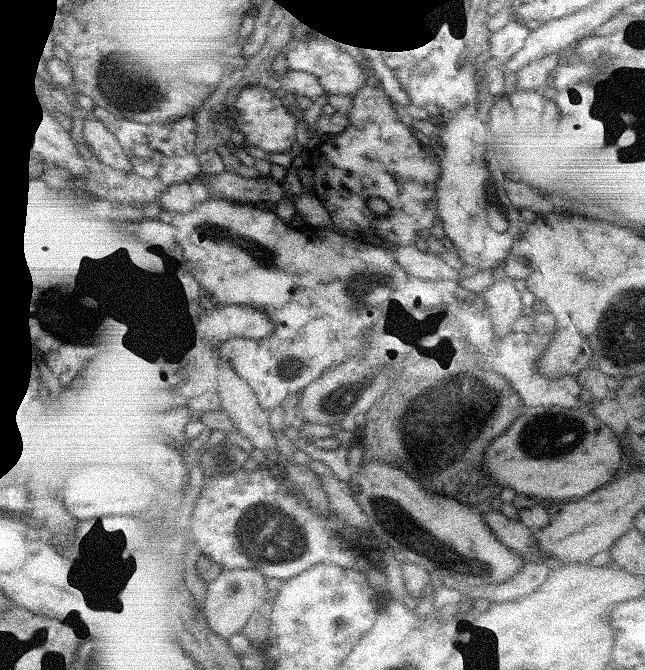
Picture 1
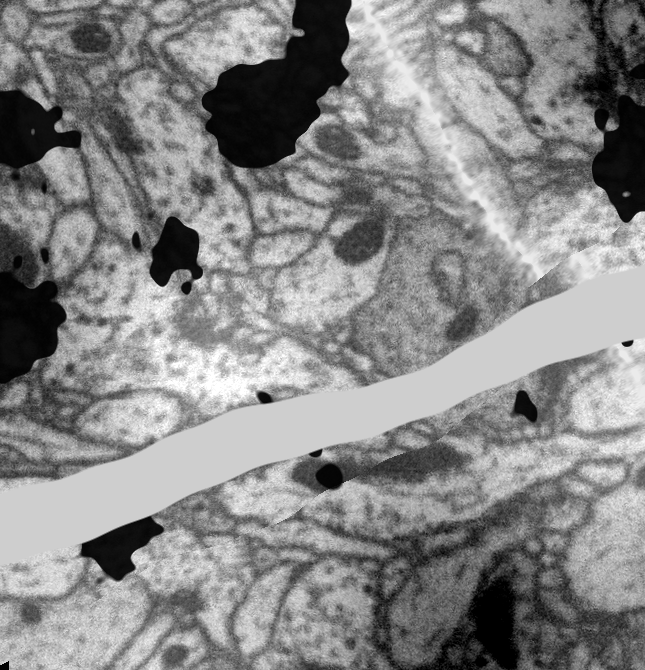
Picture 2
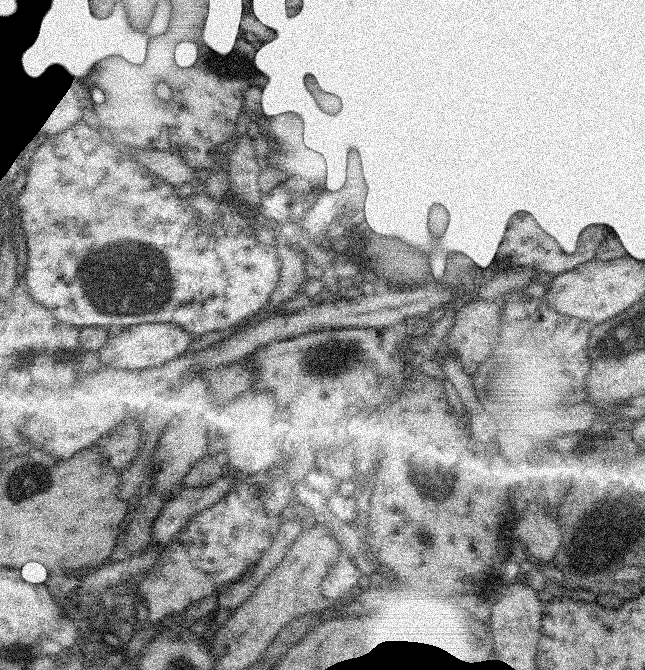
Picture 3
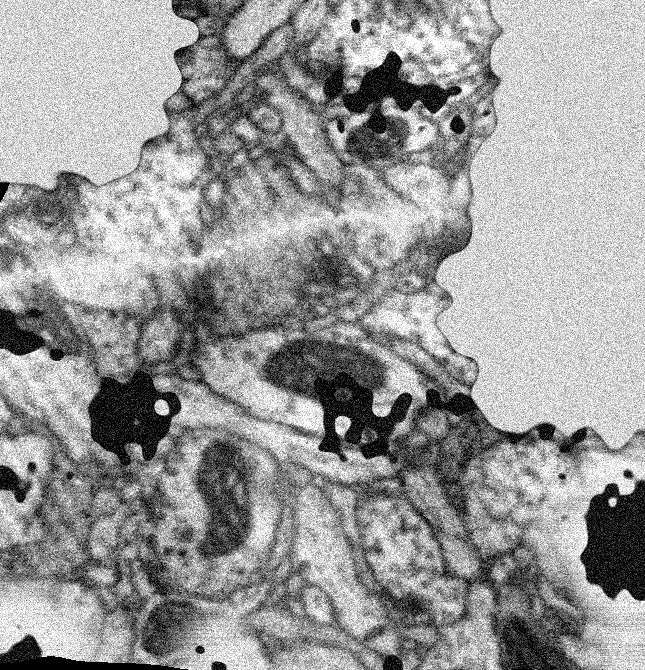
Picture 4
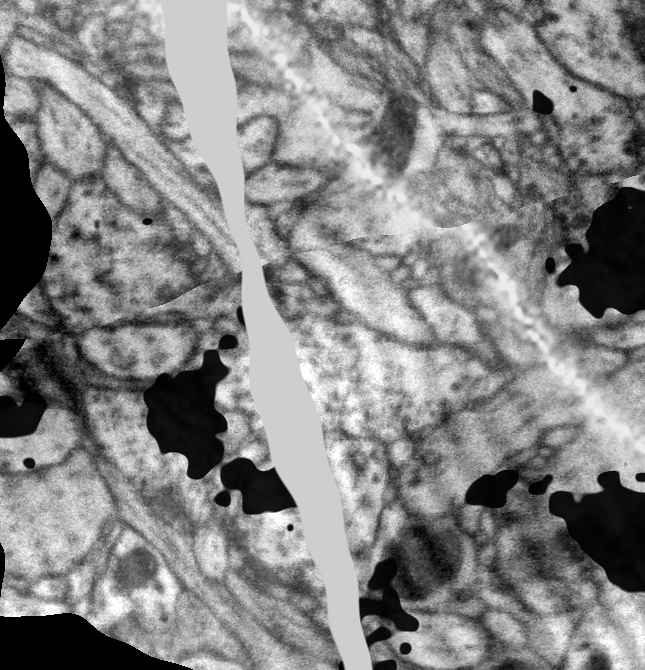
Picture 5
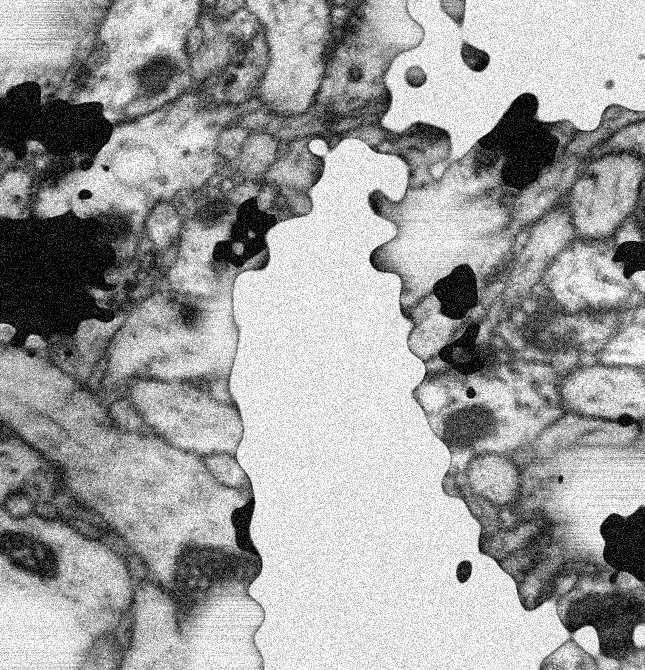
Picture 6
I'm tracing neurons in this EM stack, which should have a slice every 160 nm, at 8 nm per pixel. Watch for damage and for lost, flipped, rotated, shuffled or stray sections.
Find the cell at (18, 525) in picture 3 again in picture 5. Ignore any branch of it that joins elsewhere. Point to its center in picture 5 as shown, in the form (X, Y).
(34, 525)

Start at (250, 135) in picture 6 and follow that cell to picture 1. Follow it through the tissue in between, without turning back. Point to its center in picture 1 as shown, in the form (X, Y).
(505, 303)

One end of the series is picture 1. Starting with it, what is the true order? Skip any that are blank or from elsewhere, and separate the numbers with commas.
1, 6, 5, 2, 4, 3

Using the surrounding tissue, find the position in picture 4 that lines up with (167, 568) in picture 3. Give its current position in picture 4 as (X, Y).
(480, 595)

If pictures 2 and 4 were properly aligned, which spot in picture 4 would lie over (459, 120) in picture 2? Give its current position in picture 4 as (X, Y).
(261, 64)

